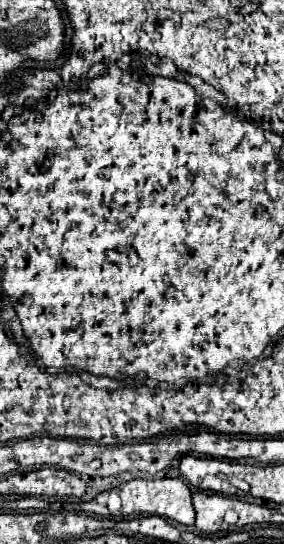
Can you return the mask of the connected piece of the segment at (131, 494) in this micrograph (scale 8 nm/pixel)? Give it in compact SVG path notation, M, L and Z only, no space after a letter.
M134 479L128 483L121 484L111 490L108 490L108 498L110 492L115 492L120 496L121 509L115 515L160 515L164 519L172 519L180 525L194 525L194 507L192 507L192 491L188 489L188 485L182 479L158 479L158 481L146 481L146 479Z

